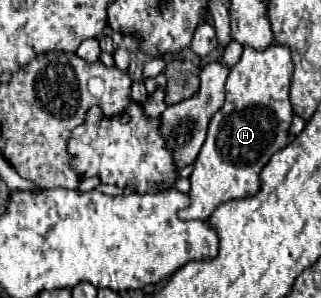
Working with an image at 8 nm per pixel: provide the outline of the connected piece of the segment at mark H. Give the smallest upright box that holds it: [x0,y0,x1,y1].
[178,46,292,220]

